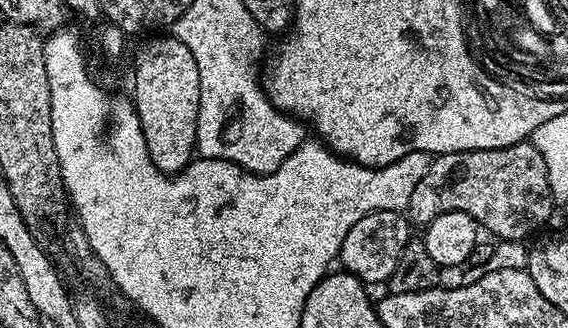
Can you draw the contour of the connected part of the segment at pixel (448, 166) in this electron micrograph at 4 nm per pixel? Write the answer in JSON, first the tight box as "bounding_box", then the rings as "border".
{"bounding_box":[406,141,552,241],"border":[[[525,141],[502,149],[455,151],[435,156],[422,181],[414,185],[406,215],[413,224],[420,225],[427,225],[444,213],[470,213],[477,217],[504,215],[503,238],[524,241],[551,217],[552,207],[546,161],[542,161],[542,153],[538,153],[533,143]]]}

